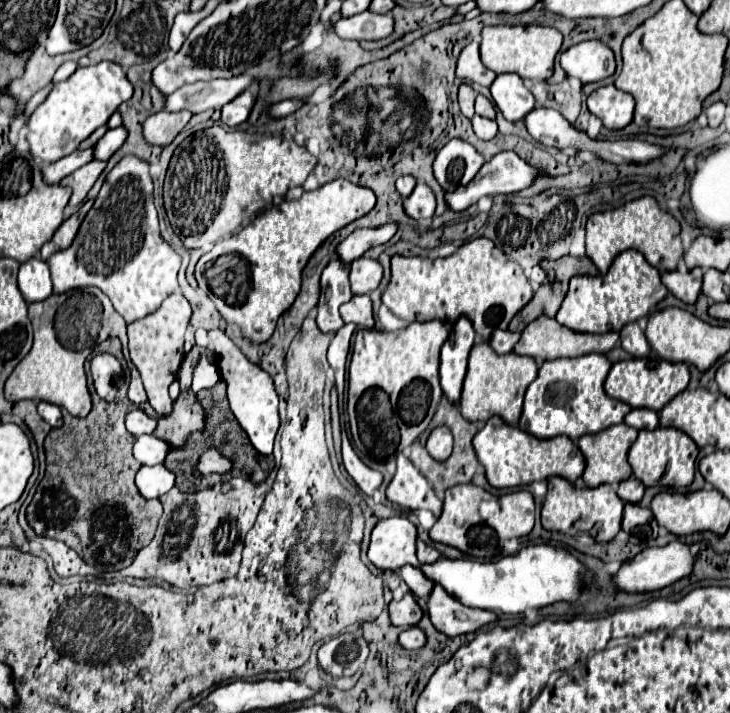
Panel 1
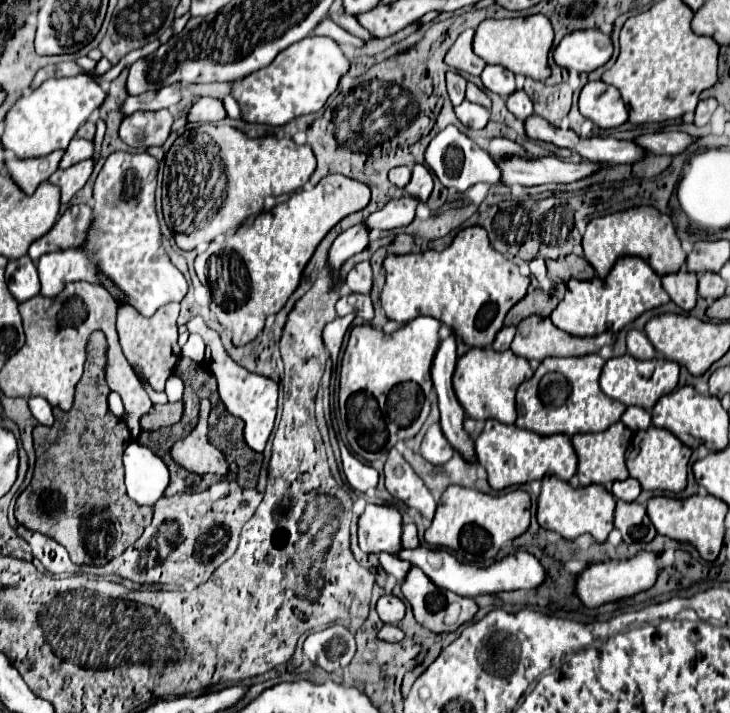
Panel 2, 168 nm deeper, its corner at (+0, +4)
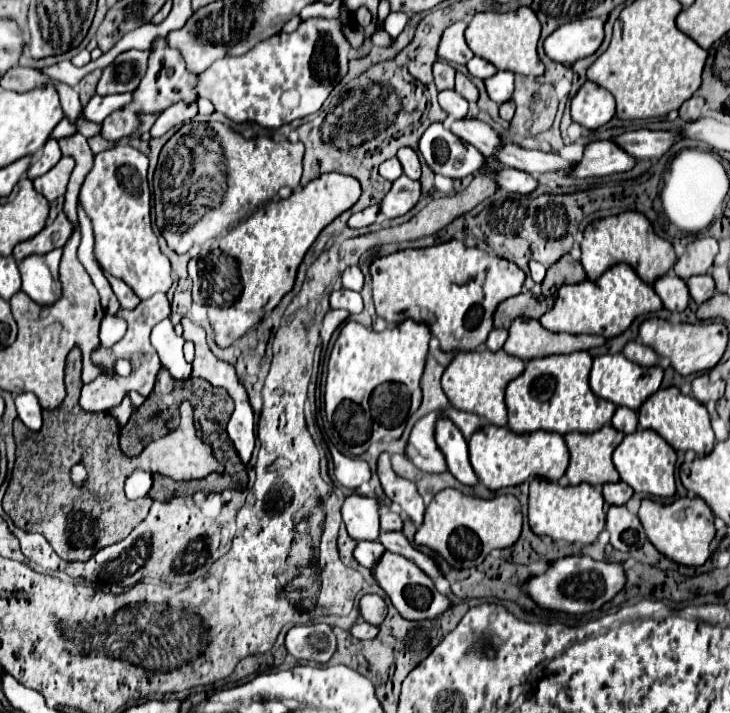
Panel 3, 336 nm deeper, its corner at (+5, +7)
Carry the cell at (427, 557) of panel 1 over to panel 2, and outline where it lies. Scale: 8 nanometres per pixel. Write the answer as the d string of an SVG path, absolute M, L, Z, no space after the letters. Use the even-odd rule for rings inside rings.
M405 524L405 530L403 530L403 546L405 548L417 548L419 546L417 530L415 530L413 524Z

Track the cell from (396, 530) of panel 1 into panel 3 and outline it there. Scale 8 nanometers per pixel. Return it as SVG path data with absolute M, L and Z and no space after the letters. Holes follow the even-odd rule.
M352 493L342 503L342 521L348 529L348 535L356 541L376 541L380 531L380 513L378 501Z

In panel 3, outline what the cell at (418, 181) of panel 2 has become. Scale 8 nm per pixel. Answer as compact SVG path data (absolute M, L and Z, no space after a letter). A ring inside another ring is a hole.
M402 147L402 149L398 149L396 157L402 163L404 175L408 175L410 179L420 179L420 161L418 161L418 155L414 149Z

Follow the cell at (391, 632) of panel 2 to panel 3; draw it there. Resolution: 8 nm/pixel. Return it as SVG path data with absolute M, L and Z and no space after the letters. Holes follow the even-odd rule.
M356 621L350 629L348 629L348 633L352 635L352 637L356 637L356 639L372 639L376 633L378 633L378 627L370 627L368 623L364 623L364 621Z

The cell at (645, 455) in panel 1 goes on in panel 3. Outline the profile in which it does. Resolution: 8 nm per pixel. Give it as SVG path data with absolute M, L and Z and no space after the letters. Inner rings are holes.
M638 429L632 435L626 435L622 443L614 449L612 455L614 467L620 473L620 481L628 483L636 493L648 493L654 497L672 497L676 491L674 483L674 463L676 463L676 451L658 437L656 431L644 431Z

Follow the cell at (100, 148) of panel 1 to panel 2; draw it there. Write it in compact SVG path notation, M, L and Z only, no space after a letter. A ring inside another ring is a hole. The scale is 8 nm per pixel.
M73 138L69 148L65 150L65 156L61 160L61 166L59 168L69 168L81 160L89 160L93 158L93 152L95 152L95 142L93 140L83 140L83 138Z

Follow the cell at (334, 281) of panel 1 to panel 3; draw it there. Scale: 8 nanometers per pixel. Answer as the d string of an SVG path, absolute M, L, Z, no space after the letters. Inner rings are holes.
M372 205L372 207L366 207L364 211L360 211L360 213L354 213L352 217L350 217L350 221L348 221L348 225L350 227L368 227L368 225L372 225L372 223L376 223L376 219L378 219L378 211L380 211L380 205Z

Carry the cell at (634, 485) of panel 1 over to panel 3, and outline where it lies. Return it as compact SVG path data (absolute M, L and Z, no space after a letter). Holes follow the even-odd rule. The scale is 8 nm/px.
M622 481L604 485L604 499L608 505L624 505L632 497L632 493L632 487L624 485Z

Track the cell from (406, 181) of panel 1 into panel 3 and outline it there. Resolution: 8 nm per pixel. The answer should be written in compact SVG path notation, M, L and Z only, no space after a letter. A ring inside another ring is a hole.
M390 157L388 161L384 161L382 165L380 165L380 175L384 177L384 179L388 179L388 181L396 181L400 175L402 175L402 165L400 165L400 161L396 159L396 157Z

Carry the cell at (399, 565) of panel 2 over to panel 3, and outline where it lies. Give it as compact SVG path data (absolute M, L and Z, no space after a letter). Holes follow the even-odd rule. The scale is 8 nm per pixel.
M360 541L354 547L354 559L362 565L372 569L372 563L376 563L376 559L384 553L384 547L380 545L380 541Z

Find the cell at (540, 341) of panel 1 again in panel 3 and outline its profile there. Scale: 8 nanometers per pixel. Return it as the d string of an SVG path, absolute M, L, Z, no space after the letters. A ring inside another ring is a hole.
M518 317L508 329L508 339L504 351L522 361L530 361L546 355L588 351L590 347L600 347L606 343L600 335L570 335L570 333L552 333L540 325L540 321Z

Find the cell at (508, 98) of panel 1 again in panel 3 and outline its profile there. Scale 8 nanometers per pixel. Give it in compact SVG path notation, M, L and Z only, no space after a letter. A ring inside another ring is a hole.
M472 57L472 59L466 63L466 69L468 69L470 75L480 77L480 79L488 79L488 77L492 77L492 75L498 71L492 63L484 61L482 57Z

